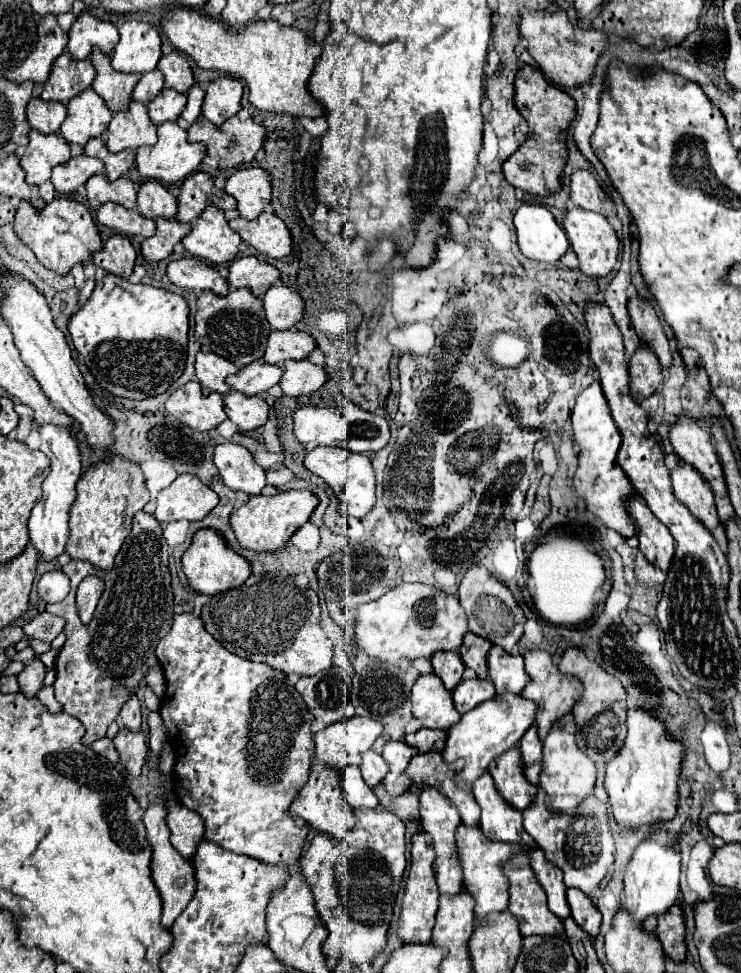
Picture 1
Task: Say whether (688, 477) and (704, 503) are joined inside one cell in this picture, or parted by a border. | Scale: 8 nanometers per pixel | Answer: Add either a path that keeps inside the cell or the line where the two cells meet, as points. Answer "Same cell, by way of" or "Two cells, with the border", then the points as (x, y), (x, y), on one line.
Same cell, by way of (706, 498)

